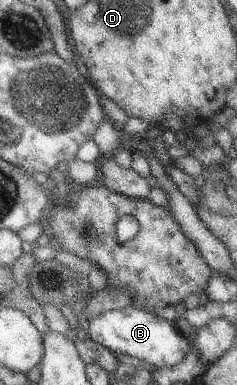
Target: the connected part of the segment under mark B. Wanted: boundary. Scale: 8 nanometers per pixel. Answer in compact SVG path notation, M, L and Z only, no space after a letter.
M134 305L117 310L107 310L93 319L88 326L91 339L106 346L114 355L128 354L147 361L157 368L169 368L180 363L191 348L187 337L175 323L171 323Z

